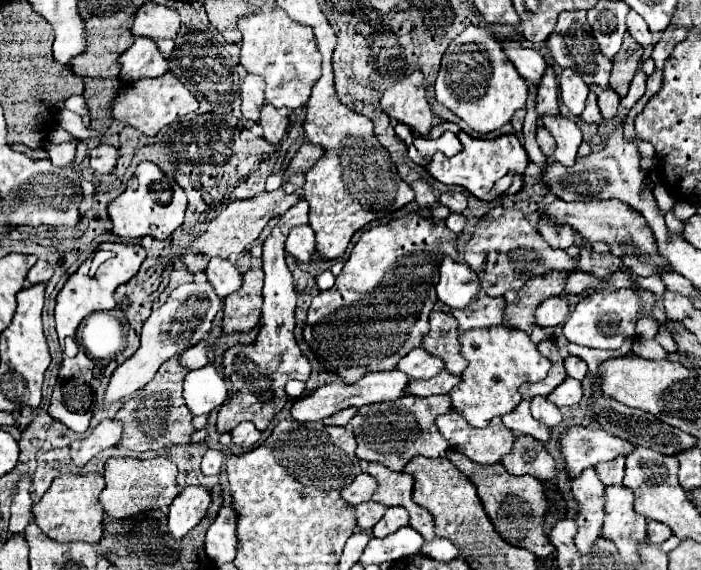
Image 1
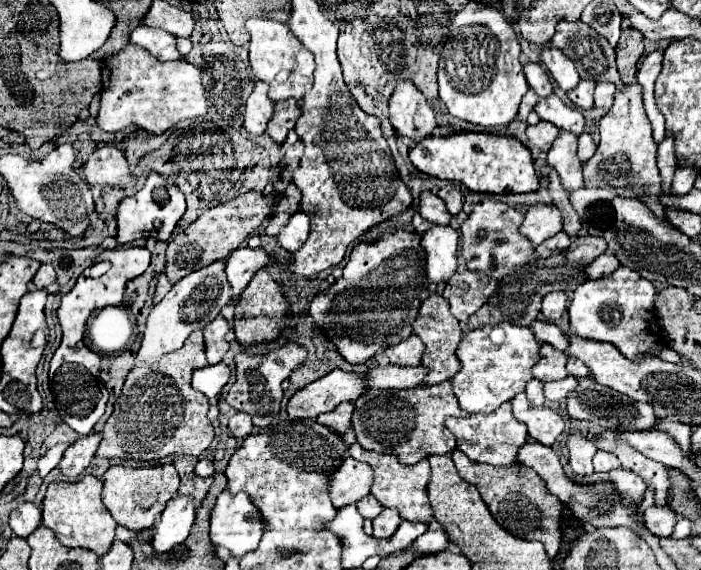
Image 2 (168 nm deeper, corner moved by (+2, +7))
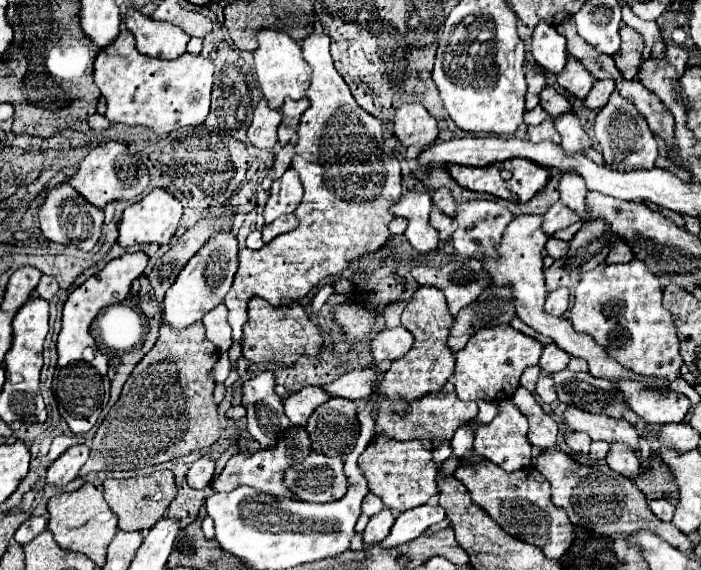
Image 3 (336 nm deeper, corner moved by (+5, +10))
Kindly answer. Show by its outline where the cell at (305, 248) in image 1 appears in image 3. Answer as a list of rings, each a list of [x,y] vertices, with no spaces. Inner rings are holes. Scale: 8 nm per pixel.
[[[295,214],[281,216],[281,218],[277,218],[275,222],[265,224],[265,228],[263,228],[263,242],[267,244],[267,242],[271,242],[275,236],[285,234],[285,232],[291,232],[291,230],[295,230],[297,226],[299,226],[299,218],[297,218]]]

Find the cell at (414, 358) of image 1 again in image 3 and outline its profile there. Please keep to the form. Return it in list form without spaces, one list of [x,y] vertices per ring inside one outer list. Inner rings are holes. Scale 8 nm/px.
[[[403,326],[381,330],[371,340],[371,352],[377,364],[393,362],[395,358],[405,356],[413,346],[413,336]]]

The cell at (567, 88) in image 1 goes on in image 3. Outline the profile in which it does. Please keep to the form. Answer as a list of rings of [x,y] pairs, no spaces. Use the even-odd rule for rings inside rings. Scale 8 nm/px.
[[[539,22],[531,36],[531,54],[541,68],[559,74],[567,62],[565,38],[555,30],[555,26]]]

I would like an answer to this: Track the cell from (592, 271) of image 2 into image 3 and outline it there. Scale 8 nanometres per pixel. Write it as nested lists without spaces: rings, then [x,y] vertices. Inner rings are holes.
[[[617,240],[617,242],[613,242],[605,264],[619,264],[619,262],[629,262],[629,260],[633,260],[633,252],[629,250],[629,246],[625,242]]]

